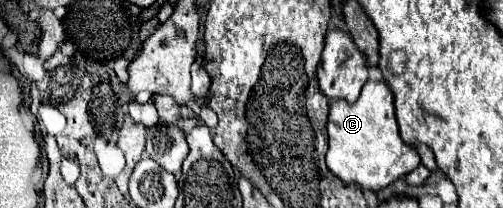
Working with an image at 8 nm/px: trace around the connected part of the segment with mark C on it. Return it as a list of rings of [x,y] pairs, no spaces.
[[[368,81],[362,87],[362,93],[356,103],[332,101],[326,133],[328,169],[344,183],[356,183],[362,189],[380,191],[410,173],[420,163],[418,151],[400,139],[394,115],[394,97],[384,81]]]

